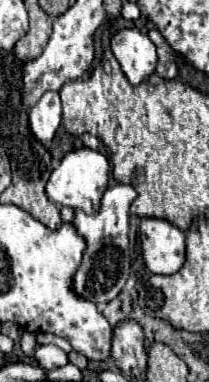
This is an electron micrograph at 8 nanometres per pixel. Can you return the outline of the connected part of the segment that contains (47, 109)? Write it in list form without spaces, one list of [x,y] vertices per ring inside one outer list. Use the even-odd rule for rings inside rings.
[[[46,91],[42,99],[30,109],[30,131],[44,145],[50,147],[62,119],[62,103],[56,91]]]

